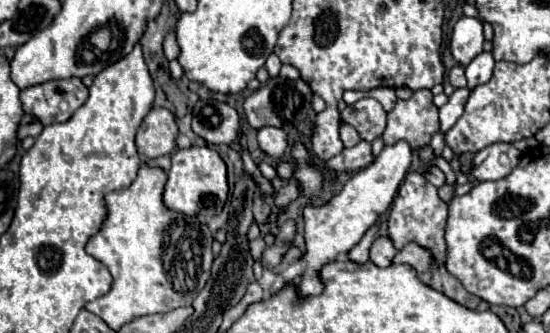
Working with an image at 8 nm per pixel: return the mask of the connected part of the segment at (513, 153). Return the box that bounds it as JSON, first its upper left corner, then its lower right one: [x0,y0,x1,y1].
[471,143,521,181]

